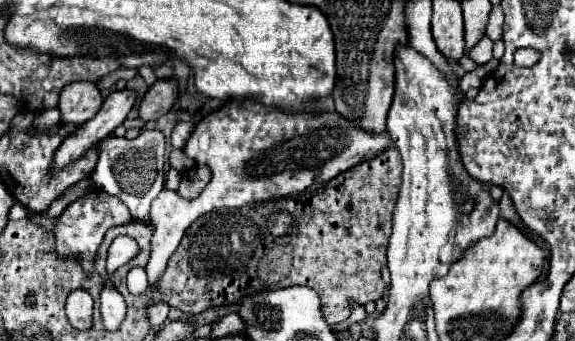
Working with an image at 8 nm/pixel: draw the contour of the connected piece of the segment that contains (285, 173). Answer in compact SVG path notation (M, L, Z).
M256 98L246 100L230 100L220 110L204 116L194 132L190 134L184 152L196 160L198 164L206 164L212 168L212 180L202 190L202 194L196 200L184 200L176 192L158 194L150 206L150 222L154 224L154 236L152 236L152 254L146 266L146 274L150 282L156 282L160 274L166 268L168 258L178 248L186 228L202 214L212 212L216 208L242 208L246 204L260 204L268 202L278 196L288 196L292 192L302 192L308 186L316 182L328 182L334 176L350 170L354 164L360 164L364 160L374 158L374 154L380 154L380 150L386 150L392 146L392 140L388 134L366 134L366 130L358 130L354 122L346 122L338 112L288 112L288 110L274 110L274 106L262 106Z

